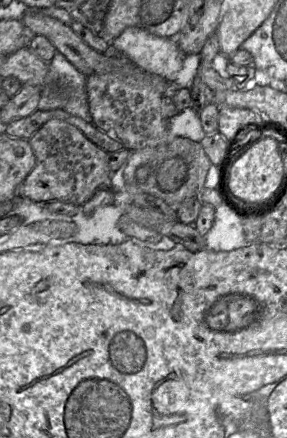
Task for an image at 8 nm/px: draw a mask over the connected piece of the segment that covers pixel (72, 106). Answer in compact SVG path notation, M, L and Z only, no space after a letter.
M56 52L49 63L50 70L66 84L66 89L42 87L38 110L64 110L87 122L92 122L88 106L86 78L63 54Z

